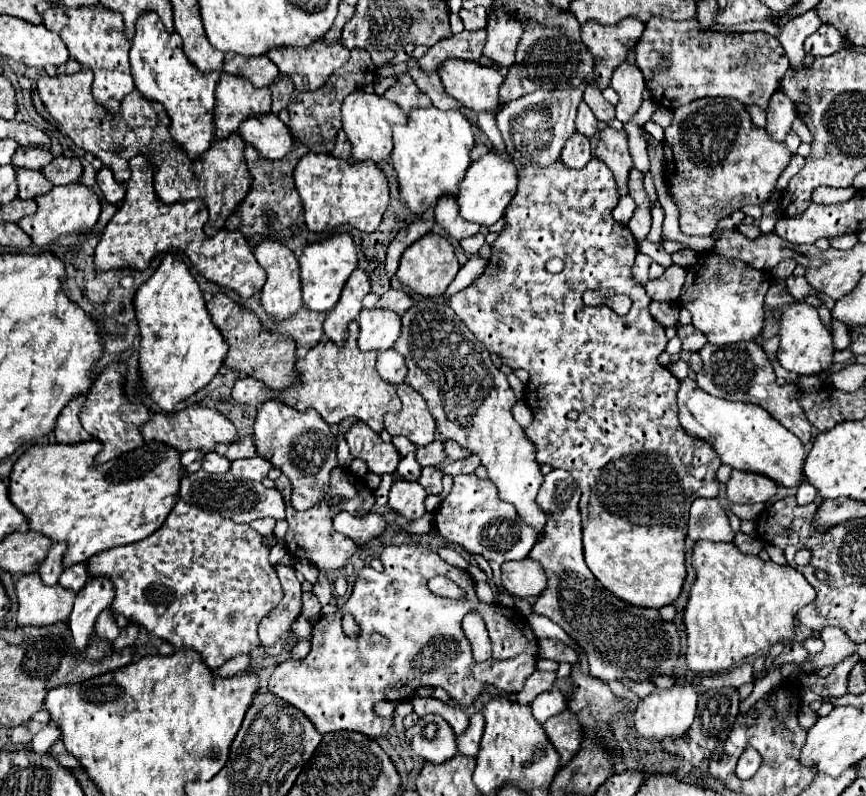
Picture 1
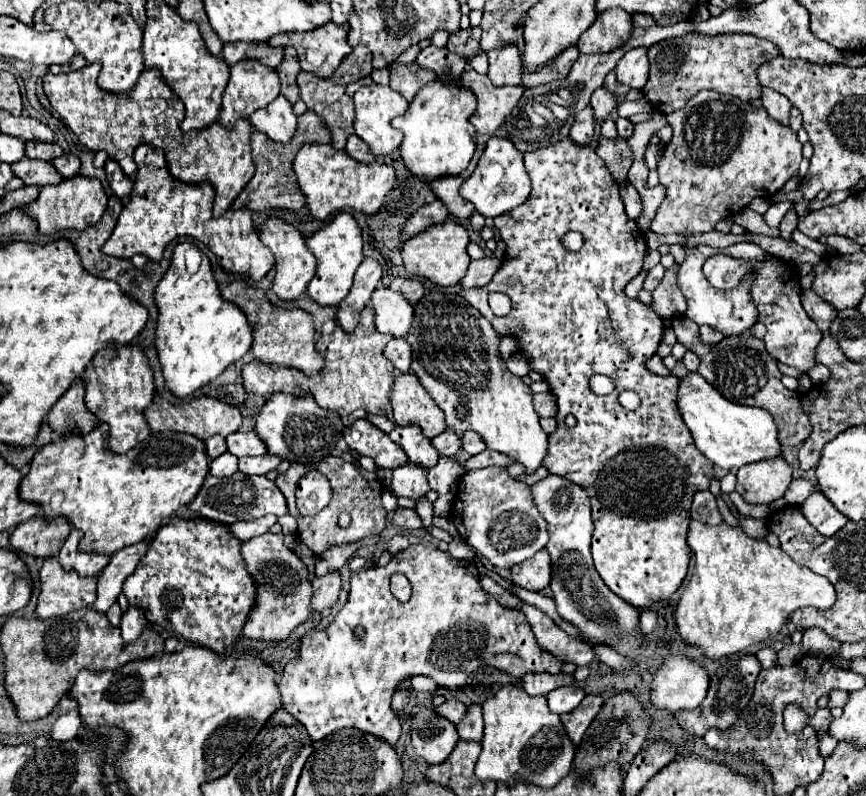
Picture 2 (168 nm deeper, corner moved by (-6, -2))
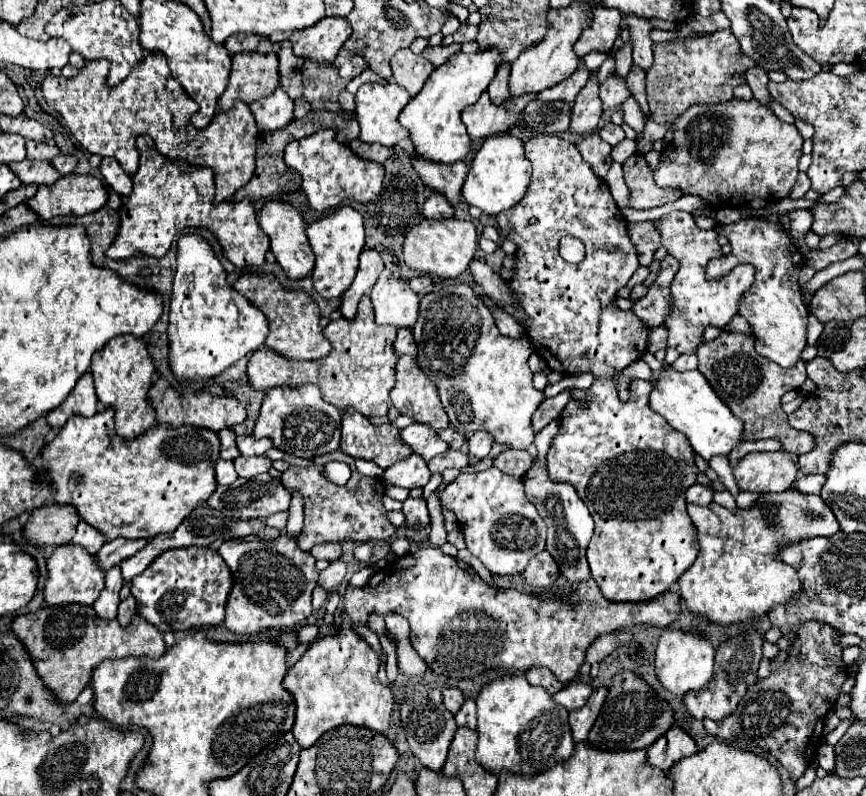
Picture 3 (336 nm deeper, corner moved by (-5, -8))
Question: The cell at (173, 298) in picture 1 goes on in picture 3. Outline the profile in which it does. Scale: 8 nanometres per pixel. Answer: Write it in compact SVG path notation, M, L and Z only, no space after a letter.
M182 235L178 239L168 325L168 363L174 377L180 383L208 381L262 347L266 335L268 319L226 283L226 273L212 247L198 235Z

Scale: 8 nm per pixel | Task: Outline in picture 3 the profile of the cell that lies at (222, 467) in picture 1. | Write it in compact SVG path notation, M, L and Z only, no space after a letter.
M220 459L220 461L216 463L216 479L218 479L220 485L230 485L230 483L234 483L234 481L238 479L238 475L236 475L236 471L234 471L234 463Z

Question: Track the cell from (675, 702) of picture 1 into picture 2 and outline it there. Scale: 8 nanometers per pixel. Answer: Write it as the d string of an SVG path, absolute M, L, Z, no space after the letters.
M673 653L663 659L659 669L655 671L653 687L651 687L651 703L661 709L669 709L677 713L679 709L697 709L705 699L709 687L709 673L703 663L697 663L683 653Z

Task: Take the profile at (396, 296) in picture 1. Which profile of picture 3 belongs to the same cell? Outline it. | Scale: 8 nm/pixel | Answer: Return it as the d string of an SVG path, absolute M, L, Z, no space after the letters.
M420 275L420 277L414 277L410 279L410 289L418 295L418 297L424 297L428 295L432 289L434 289L434 281L428 277L428 275Z

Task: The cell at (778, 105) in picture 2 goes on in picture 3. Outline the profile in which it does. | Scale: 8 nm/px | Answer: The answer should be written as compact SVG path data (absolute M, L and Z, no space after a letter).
M754 67L746 73L746 83L754 93L754 99L758 99L762 105L770 107L770 93L768 93L768 73L762 67Z

